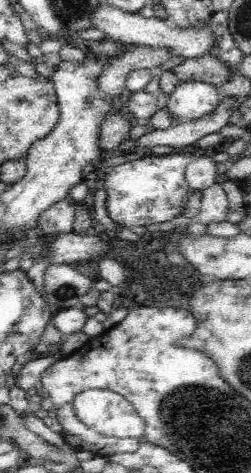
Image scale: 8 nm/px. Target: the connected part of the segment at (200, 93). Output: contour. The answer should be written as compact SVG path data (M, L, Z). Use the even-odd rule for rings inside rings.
M200 80L179 81L168 98L166 110L186 122L211 113L220 100L217 86Z

